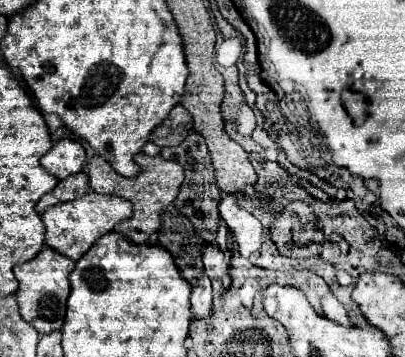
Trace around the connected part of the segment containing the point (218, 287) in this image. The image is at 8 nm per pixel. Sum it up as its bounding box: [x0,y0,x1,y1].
[203,245,229,297]

